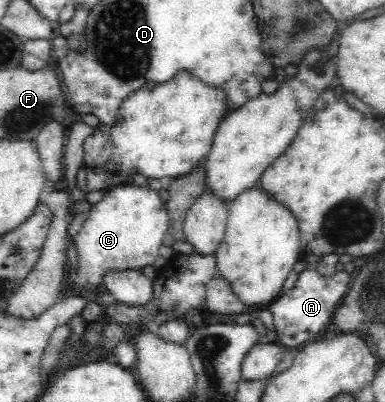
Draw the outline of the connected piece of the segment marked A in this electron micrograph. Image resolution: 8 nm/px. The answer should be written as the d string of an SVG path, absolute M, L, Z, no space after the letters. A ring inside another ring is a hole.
M305 268L301 271L294 287L282 290L280 297L268 305L268 310L274 317L278 344L286 349L298 347L302 343L308 343L320 331L324 331L326 325L333 319L333 312L342 303L344 295L348 293L350 277L351 274L345 270L337 271L330 277L318 273L317 269Z

